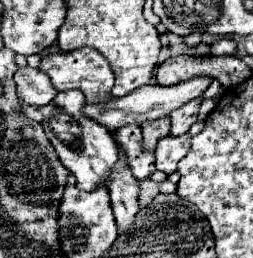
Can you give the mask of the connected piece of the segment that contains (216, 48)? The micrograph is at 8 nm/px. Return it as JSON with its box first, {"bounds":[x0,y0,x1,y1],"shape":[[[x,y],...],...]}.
{"bounds":[211,38,237,56],"shape":[[[221,38],[221,40],[217,40],[217,42],[211,44],[211,54],[213,54],[213,56],[235,54],[235,50],[237,50],[237,46],[235,46],[235,42],[233,42],[231,38]]]}

